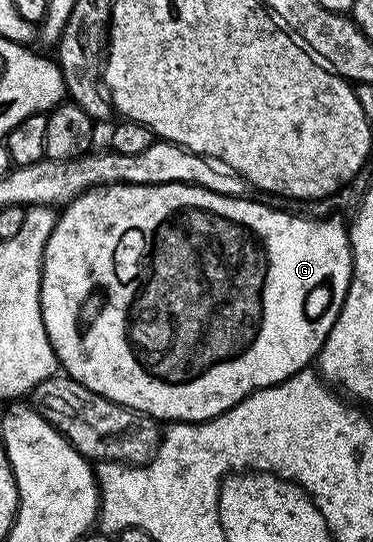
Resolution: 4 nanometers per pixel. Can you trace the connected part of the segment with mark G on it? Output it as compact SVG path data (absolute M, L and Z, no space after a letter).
M171 181L165 185L98 185L63 206L46 243L40 280L42 323L59 368L82 383L82 387L128 409L137 409L160 423L209 421L230 411L230 407L246 399L255 389L277 385L309 368L319 358L326 335L330 335L330 327L334 327L334 319L338 319L338 311L342 311L350 287L352 243L349 230L336 221L311 221L308 217L295 217L292 213L271 209L260 201L248 200L247 196L227 197L200 185Z

